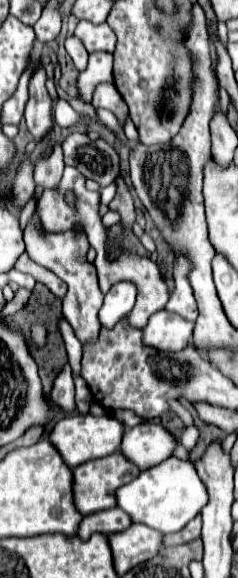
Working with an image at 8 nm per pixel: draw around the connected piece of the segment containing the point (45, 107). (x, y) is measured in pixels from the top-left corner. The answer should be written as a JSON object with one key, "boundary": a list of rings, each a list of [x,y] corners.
{"boundary":[[[37,67],[29,83],[29,103],[25,109],[27,129],[35,141],[41,141],[49,131],[53,131],[53,101],[45,89],[45,69]]]}

